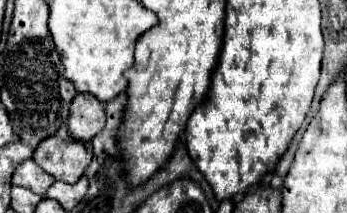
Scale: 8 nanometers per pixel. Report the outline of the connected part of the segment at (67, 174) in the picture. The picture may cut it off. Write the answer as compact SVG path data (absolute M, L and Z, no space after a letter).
M65 125L59 127L55 135L39 143L39 147L33 153L33 159L55 179L65 183L75 183L85 173L87 165L93 159L93 153L89 151L87 143L75 141Z

